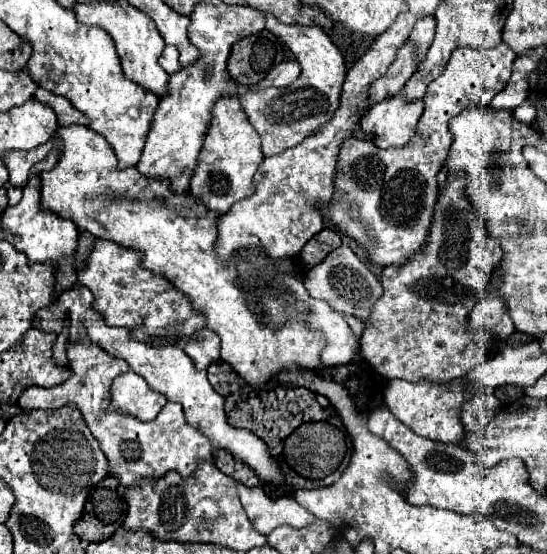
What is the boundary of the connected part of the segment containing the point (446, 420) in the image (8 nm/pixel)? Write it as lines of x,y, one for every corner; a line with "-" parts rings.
395,379
387,387
387,407
403,425
407,425
417,435
443,443
459,443
465,433
459,421
459,407
467,395
451,395
451,391
443,391
443,387
447,387
447,383
435,387
435,383
407,383

